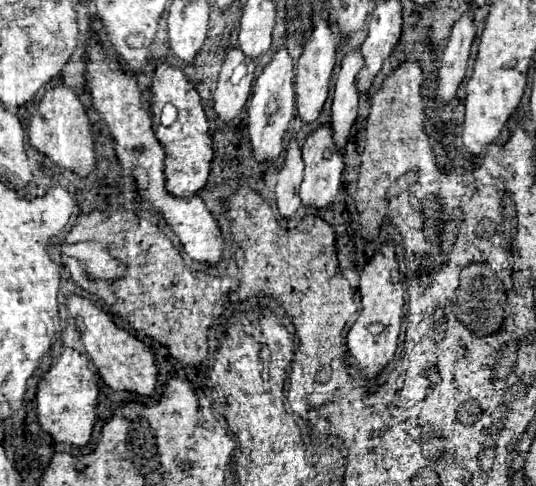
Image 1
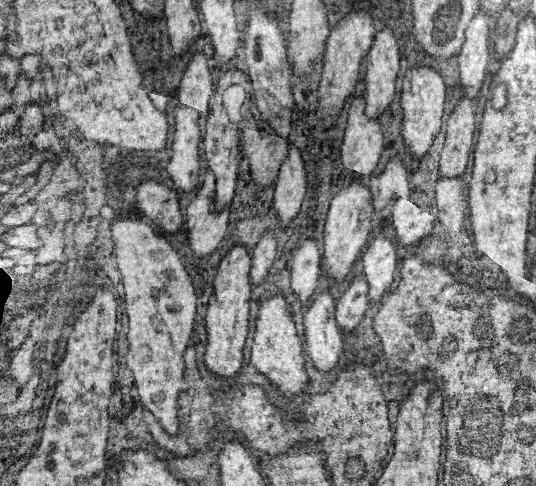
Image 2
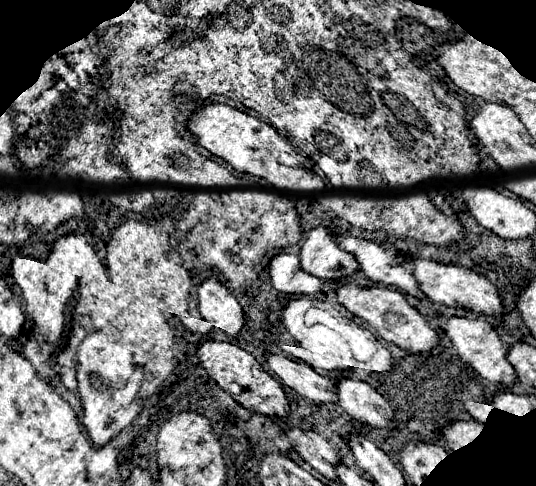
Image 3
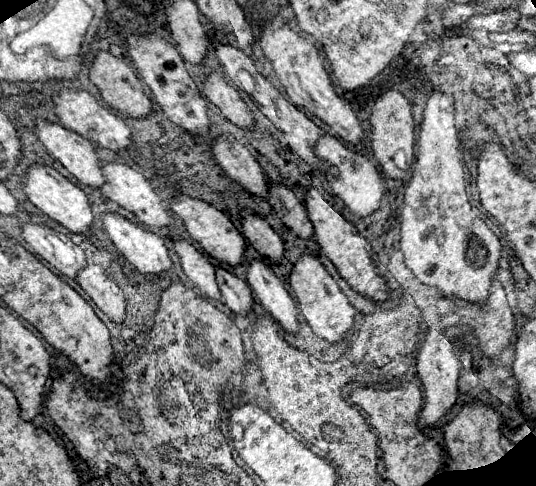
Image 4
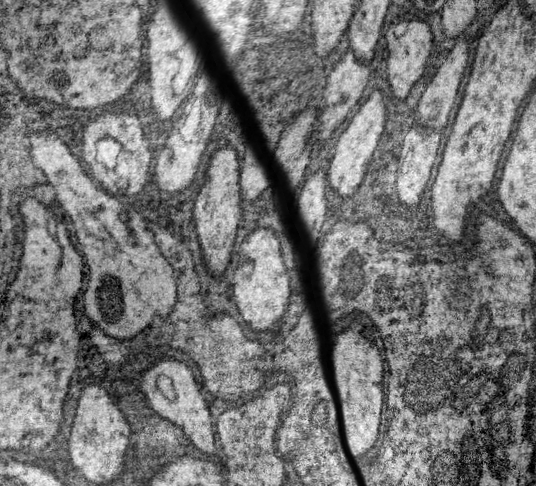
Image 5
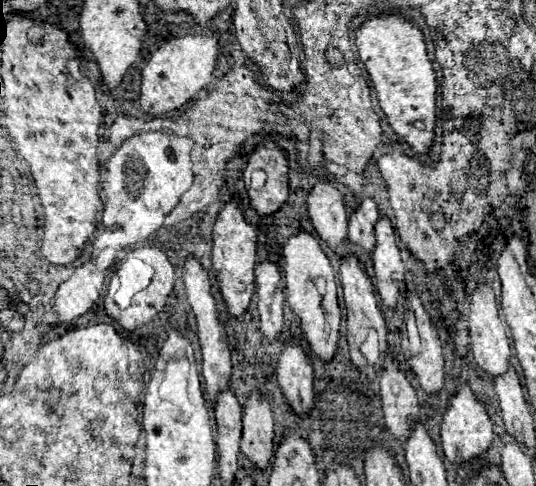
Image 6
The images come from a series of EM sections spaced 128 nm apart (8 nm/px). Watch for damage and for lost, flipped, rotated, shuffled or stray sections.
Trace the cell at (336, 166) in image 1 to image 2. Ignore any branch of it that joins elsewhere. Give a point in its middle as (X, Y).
(352, 306)

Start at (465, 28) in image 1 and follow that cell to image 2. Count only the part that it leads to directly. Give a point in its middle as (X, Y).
(449, 192)

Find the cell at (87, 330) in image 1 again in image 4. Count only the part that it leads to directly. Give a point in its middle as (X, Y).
(438, 370)

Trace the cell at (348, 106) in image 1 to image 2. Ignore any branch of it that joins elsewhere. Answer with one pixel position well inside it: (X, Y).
(380, 263)

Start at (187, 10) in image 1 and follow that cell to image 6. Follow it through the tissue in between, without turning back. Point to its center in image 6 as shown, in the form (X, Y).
(217, 354)

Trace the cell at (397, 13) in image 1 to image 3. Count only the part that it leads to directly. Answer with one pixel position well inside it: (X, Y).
(454, 284)

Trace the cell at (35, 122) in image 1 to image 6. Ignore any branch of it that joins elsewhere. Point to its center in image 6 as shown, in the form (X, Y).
(142, 282)

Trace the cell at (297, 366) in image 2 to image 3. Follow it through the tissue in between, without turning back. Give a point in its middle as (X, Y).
(222, 310)

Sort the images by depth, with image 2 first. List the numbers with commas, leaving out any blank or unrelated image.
2, 4, 5, 6, 3, 1

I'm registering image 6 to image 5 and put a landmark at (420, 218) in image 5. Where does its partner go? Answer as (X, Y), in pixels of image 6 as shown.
(489, 236)

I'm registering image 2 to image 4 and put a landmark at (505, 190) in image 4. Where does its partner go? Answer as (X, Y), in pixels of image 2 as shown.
(92, 294)

